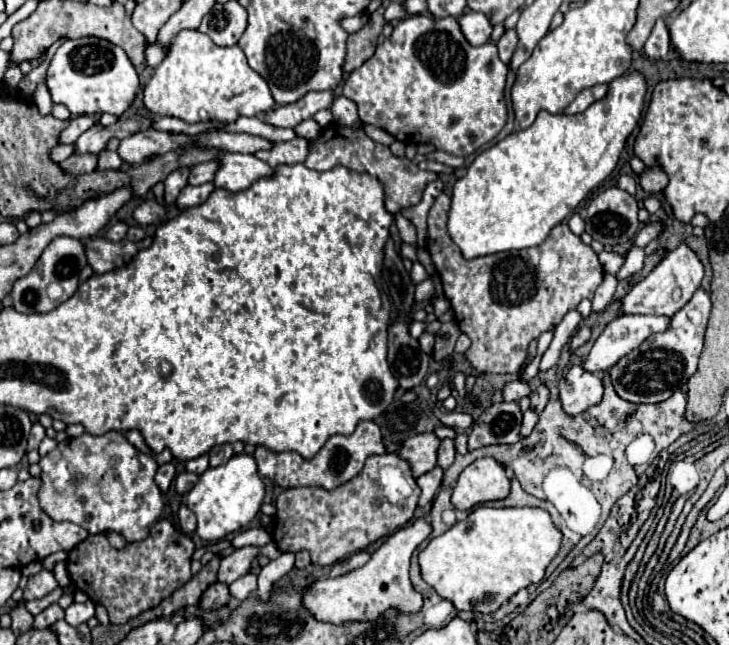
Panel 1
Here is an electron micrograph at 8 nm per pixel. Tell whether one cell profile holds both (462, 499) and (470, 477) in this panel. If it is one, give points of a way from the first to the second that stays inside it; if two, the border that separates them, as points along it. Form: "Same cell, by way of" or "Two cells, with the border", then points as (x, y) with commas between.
Same cell, by way of (464, 480)

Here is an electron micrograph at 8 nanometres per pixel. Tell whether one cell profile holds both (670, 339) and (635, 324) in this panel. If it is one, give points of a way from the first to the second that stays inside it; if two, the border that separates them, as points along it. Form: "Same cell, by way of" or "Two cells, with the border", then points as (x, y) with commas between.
Two cells, with the border (608, 372), (621, 358), (630, 354), (630, 351), (637, 350), (649, 336), (668, 330), (671, 317)

